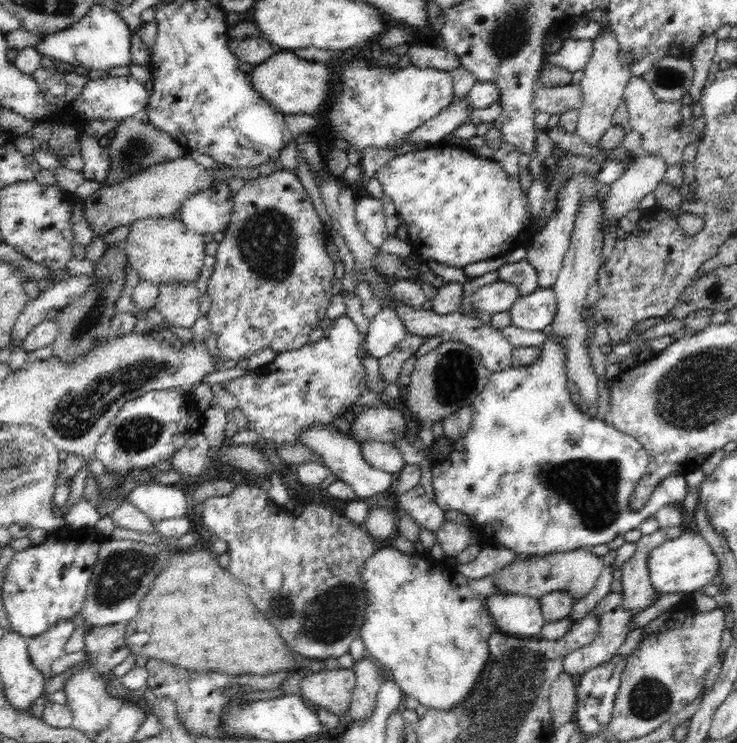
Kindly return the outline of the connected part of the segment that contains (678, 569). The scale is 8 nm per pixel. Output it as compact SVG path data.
M685 528L675 540L662 542L649 553L648 569L651 584L659 592L693 593L698 588L712 584L715 576L721 572L716 554L706 540L692 530Z

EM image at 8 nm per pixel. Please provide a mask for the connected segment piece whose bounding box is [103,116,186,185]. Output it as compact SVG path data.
M130 117L120 121L116 134L112 140L104 142L105 153L109 157L111 170L104 180L104 185L113 185L126 177L134 176L154 164L161 164L184 156L185 150L169 134L158 130L152 123L140 121L137 117Z

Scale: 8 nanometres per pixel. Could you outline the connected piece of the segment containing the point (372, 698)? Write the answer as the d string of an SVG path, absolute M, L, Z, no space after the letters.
M366 655L354 662L352 669L356 675L356 684L352 691L349 713L356 722L362 722L374 712L382 680L378 679L378 665Z

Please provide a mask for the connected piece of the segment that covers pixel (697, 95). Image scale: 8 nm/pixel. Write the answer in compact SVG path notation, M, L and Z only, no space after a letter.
M712 34L702 39L689 56L694 68L692 86L688 92L692 98L691 105L695 105L702 97L702 92L713 64L713 57L716 55L717 45L718 39Z

